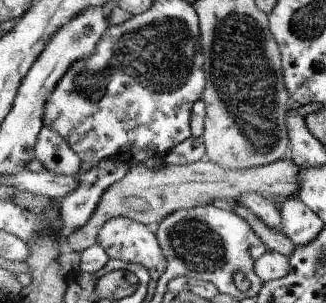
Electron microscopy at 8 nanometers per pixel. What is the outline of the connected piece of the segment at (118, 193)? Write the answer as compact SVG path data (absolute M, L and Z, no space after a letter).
M208 157L192 164L165 164L157 170L150 170L144 164L132 165L123 179L106 189L92 220L84 228L69 233L69 249L79 253L90 249L92 245L99 243L103 226L118 217L126 217L141 225L150 226L151 223L160 224L175 212L206 206L216 199L233 202L238 195L245 192L258 193L264 198L276 197L285 200L299 193L300 171L301 168L293 163L291 158L242 170L218 167Z

